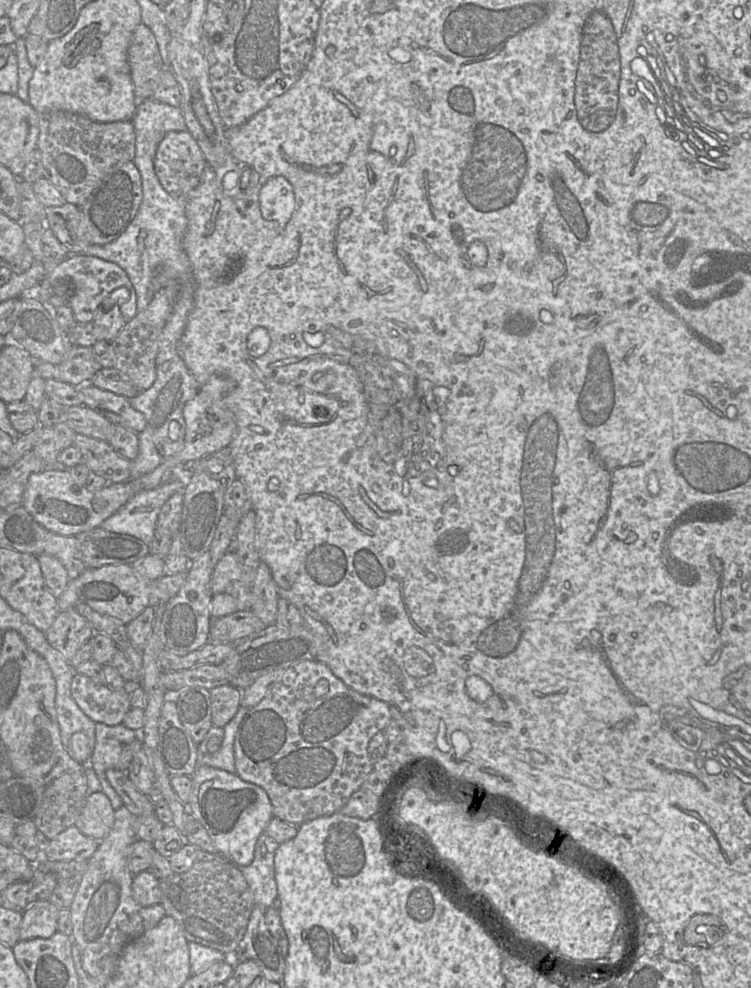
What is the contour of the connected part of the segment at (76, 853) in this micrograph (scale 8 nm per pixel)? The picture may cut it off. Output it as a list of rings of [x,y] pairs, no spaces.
[[[72,826],[50,840],[42,852],[42,858],[52,861],[89,860],[99,847],[100,841],[84,835]]]

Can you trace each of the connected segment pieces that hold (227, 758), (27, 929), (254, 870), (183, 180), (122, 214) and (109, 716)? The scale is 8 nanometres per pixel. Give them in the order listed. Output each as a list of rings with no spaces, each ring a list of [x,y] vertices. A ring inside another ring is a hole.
[[[241,705],[235,716],[223,727],[224,736],[221,742],[221,746],[217,752],[204,752],[198,745],[199,765],[209,766],[226,771],[228,773],[236,774],[234,739],[246,712],[247,709]]]
[[[39,900],[22,911],[20,939],[50,938],[57,931],[60,909],[49,900]]]
[[[263,833],[257,840],[250,865],[239,867],[253,896],[255,906],[271,907],[277,900],[274,857],[279,843]]]
[[[170,131],[158,143],[154,170],[161,186],[176,199],[189,199],[201,181],[205,157],[191,133],[188,131]]]
[[[133,161],[113,165],[87,200],[78,206],[90,244],[105,245],[116,240],[134,220],[142,201],[142,179]]]
[[[75,674],[71,694],[80,709],[95,723],[116,726],[132,708],[128,691],[107,688],[84,674]]]

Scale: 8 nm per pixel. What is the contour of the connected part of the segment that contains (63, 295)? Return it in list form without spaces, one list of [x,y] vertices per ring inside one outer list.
[[[87,255],[65,257],[48,273],[48,282],[52,295],[72,310],[76,322],[92,322],[97,309],[110,296],[112,291],[120,287],[125,287],[130,292],[130,298],[120,307],[121,313],[127,322],[135,316],[137,310],[135,289],[127,273],[113,262]]]

